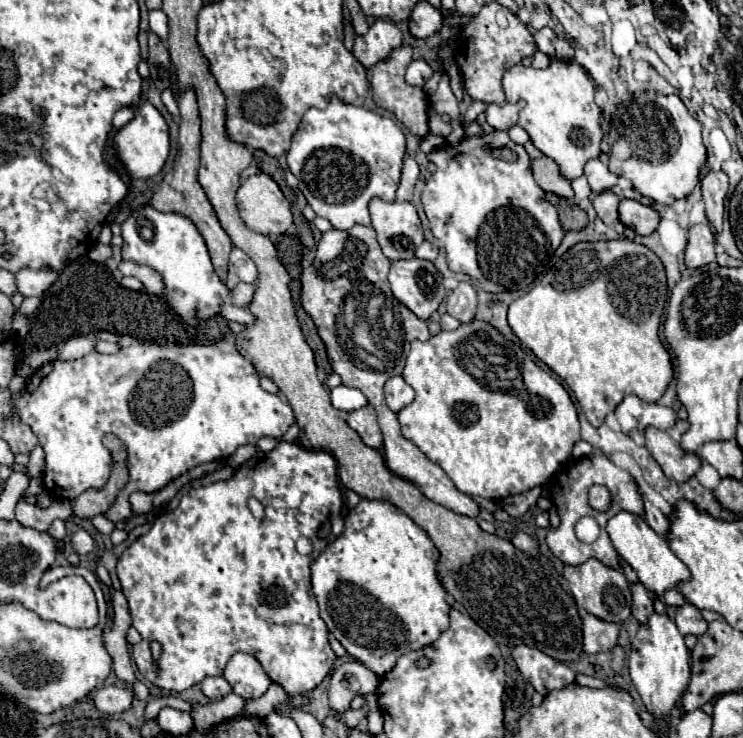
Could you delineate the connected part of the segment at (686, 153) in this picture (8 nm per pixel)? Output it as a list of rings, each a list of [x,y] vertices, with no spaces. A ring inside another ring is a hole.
[[[642,94],[618,106],[608,144],[618,146],[610,154],[610,172],[632,180],[634,188],[660,204],[672,204],[688,196],[700,182],[700,168],[706,162],[706,148],[700,136],[700,122],[690,116],[684,102],[670,94]]]

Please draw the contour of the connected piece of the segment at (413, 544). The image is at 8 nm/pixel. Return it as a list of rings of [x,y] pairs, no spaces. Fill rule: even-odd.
[[[362,500],[346,516],[344,534],[328,544],[312,562],[312,592],[322,620],[346,652],[374,674],[384,676],[396,666],[400,656],[430,646],[450,626],[450,604],[446,602],[446,590],[436,574],[438,558],[440,554],[428,534],[400,508],[386,500]]]

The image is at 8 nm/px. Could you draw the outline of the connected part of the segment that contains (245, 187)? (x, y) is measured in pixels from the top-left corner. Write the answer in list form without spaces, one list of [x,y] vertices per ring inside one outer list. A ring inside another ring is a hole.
[[[264,172],[250,176],[236,192],[246,226],[258,234],[284,234],[292,226],[290,204],[278,184]]]

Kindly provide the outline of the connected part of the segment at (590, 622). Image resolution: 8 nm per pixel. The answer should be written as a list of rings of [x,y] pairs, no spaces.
[[[592,614],[584,616],[584,652],[596,654],[596,652],[610,652],[616,646],[620,624],[600,620]]]

